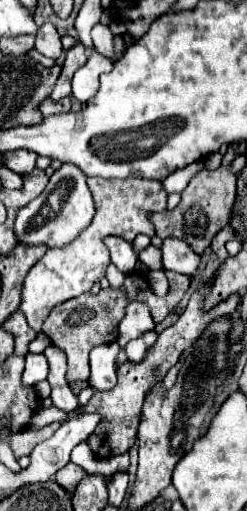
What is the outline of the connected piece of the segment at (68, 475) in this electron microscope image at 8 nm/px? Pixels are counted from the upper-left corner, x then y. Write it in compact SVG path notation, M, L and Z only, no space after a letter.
M68 463L64 469L62 469L62 473L56 473L56 481L58 481L58 485L62 487L62 489L66 489L68 491L68 495L74 495L74 489L76 489L76 485L86 477L88 473L82 469L82 467L78 467L78 465L74 465L74 463Z

